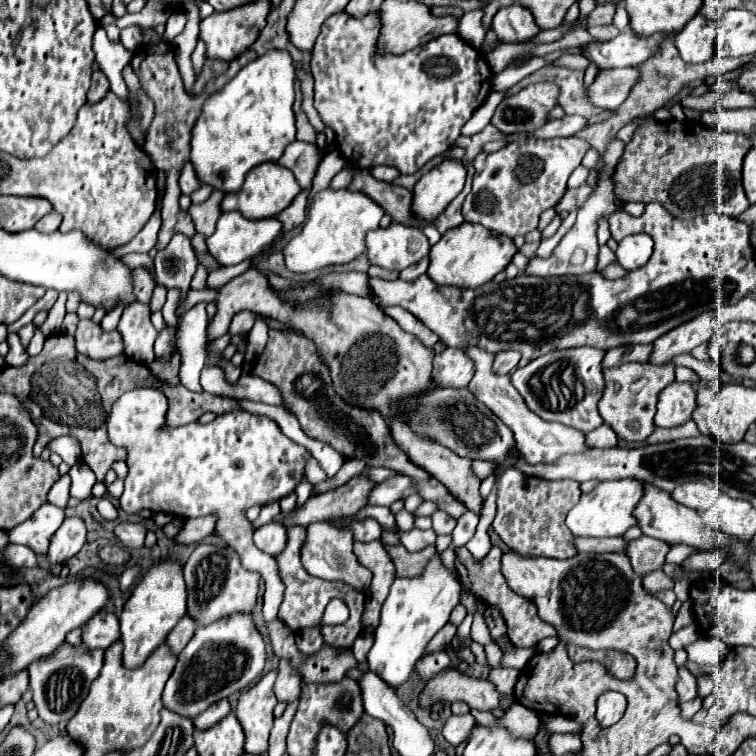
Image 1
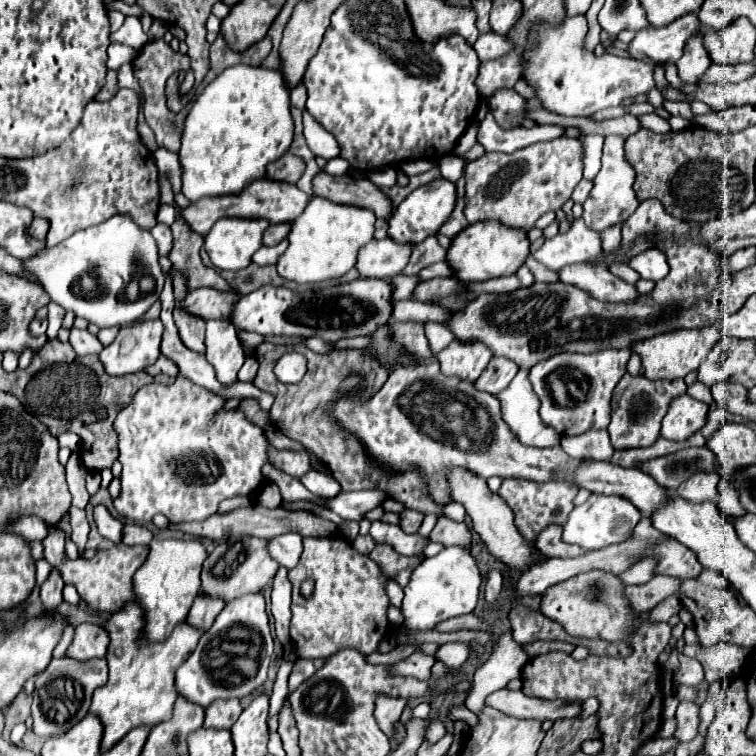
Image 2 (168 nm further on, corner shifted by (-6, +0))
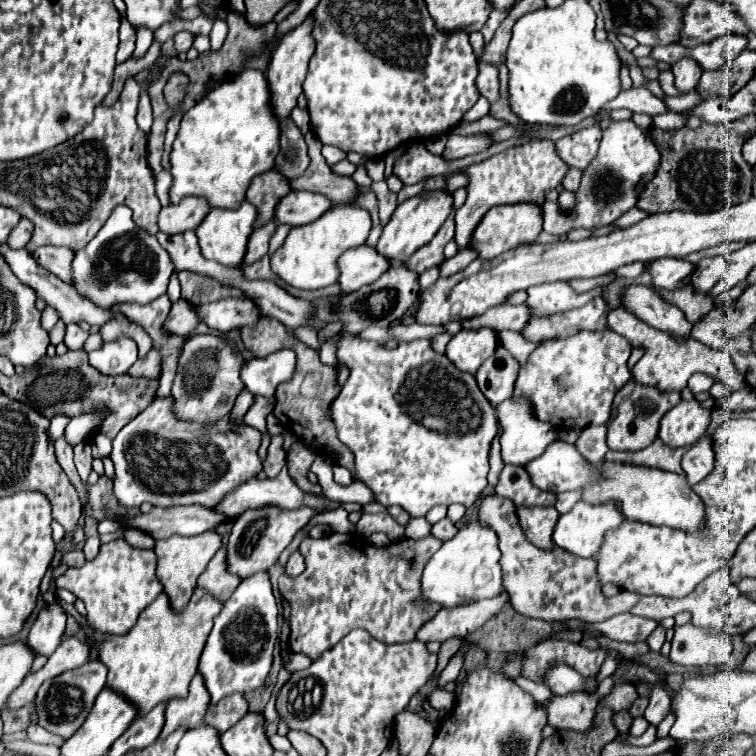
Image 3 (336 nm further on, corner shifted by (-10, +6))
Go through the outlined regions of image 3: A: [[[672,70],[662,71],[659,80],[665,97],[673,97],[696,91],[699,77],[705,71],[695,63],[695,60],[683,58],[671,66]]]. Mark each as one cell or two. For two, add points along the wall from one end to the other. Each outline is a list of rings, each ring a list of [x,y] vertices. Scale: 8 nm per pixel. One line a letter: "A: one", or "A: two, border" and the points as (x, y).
A: two, border (672, 71), (674, 85), (683, 93)

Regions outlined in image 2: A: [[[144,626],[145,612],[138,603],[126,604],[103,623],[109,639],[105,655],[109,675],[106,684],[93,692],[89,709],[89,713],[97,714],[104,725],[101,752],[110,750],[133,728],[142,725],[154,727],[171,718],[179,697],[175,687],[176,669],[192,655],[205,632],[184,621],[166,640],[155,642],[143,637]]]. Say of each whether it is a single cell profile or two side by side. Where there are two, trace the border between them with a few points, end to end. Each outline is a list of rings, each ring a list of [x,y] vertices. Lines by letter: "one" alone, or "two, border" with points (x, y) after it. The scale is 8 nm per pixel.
A: one

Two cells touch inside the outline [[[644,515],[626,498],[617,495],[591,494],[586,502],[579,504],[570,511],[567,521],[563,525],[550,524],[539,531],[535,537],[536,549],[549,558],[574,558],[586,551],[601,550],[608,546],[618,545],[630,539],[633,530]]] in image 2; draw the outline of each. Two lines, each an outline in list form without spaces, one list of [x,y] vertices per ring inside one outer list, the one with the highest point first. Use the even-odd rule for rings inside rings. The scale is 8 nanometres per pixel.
[[[591,494],[586,502],[570,511],[565,524],[562,525],[562,541],[566,545],[579,546],[586,551],[601,550],[608,546],[618,545],[630,539],[633,530],[644,515],[626,498],[617,495]]]
[[[550,524],[546,529],[539,531],[533,542],[536,549],[543,555],[544,559],[549,558],[574,558],[586,552],[579,549],[579,546],[566,545],[562,541],[562,525]]]

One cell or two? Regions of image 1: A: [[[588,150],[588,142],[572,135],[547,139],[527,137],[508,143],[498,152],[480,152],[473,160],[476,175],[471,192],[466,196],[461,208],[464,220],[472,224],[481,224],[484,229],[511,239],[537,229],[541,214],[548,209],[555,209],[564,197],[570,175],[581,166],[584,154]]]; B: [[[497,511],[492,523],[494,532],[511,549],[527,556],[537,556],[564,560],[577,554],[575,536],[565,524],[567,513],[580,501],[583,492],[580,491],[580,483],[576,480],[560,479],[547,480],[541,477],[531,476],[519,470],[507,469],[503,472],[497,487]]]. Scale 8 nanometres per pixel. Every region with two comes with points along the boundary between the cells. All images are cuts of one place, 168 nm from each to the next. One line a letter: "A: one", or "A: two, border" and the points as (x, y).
A: one
B: one

